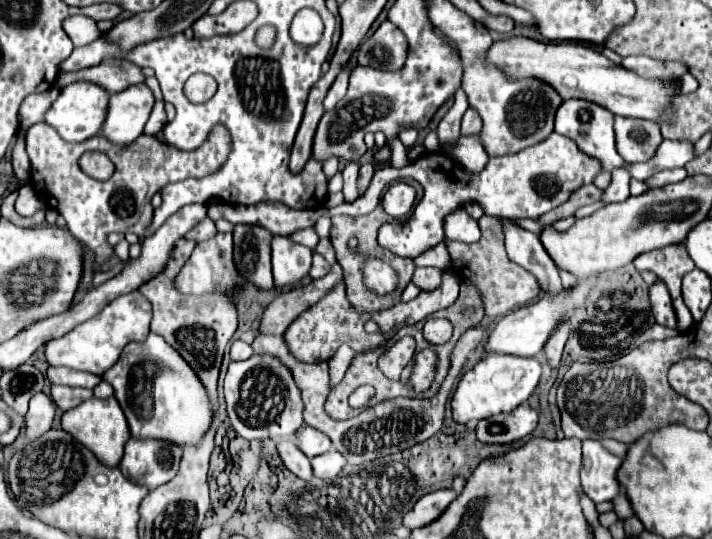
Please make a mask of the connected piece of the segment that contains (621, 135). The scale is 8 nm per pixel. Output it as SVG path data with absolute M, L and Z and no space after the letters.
M615 116L614 131L617 151L628 163L650 161L664 141L660 127L648 120Z

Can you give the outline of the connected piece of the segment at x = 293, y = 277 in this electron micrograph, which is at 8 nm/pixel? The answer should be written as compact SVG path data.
M276 235L272 239L272 271L274 271L274 285L284 287L300 281L312 263L312 251L304 245L292 243L286 237Z

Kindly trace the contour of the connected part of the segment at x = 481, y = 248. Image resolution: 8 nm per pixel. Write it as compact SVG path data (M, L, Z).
M484 215L480 219L480 229L482 237L474 245L464 245L464 243L448 243L448 251L452 257L452 267L460 277L468 277L476 283L476 287L482 293L486 315L506 315L530 301L534 301L540 295L540 283L538 279L526 271L524 267L512 263L506 255L504 249L504 239L502 239L502 227L498 227L498 219Z

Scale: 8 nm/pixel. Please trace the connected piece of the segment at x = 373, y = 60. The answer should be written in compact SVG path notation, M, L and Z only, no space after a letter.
M384 21L376 33L360 45L358 65L376 69L400 69L406 61L406 49L406 37L390 21Z

